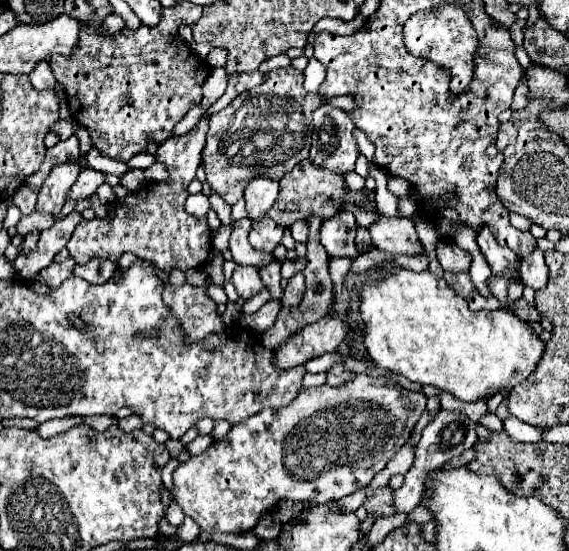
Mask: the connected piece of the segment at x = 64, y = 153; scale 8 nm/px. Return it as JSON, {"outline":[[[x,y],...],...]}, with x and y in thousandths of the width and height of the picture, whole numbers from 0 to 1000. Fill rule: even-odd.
{"outline":[[[125,245],[118,256],[104,256],[100,263],[86,267],[83,270],[83,281],[79,281],[79,292],[76,299],[69,303],[69,310],[51,325],[51,336],[58,343],[69,343],[79,328],[79,321],[86,318],[90,303],[104,299],[104,296],[121,296],[121,292],[135,292],[139,285],[139,256],[132,245]]]}

